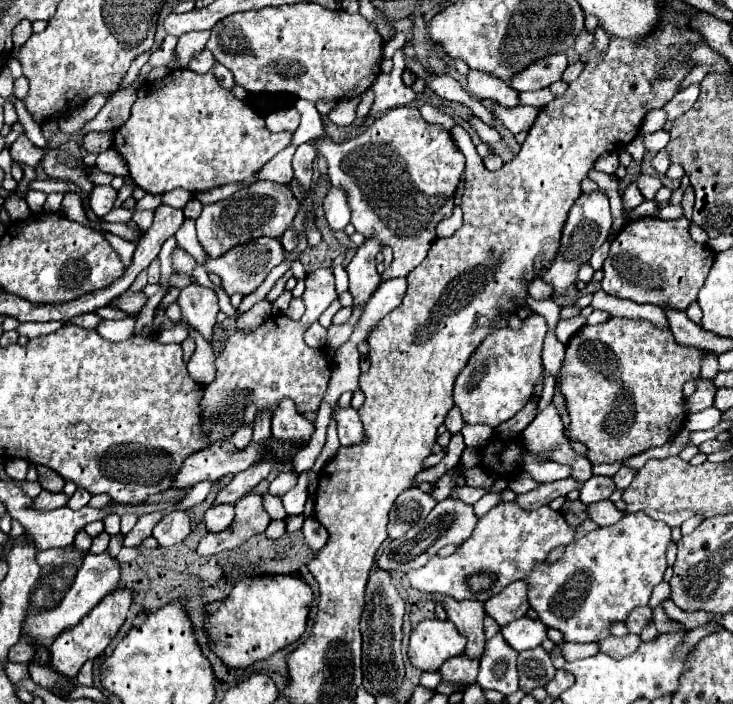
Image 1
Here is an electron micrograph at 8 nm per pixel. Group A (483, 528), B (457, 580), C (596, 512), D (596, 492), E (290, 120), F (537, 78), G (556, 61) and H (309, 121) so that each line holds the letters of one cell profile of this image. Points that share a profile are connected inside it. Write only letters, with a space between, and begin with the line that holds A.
A B
C
D
E
F G
H

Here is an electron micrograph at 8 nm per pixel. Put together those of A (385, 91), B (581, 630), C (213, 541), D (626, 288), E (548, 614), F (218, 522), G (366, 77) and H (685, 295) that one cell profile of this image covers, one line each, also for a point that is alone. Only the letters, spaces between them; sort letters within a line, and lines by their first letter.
A
B E
C
D H
F
G

